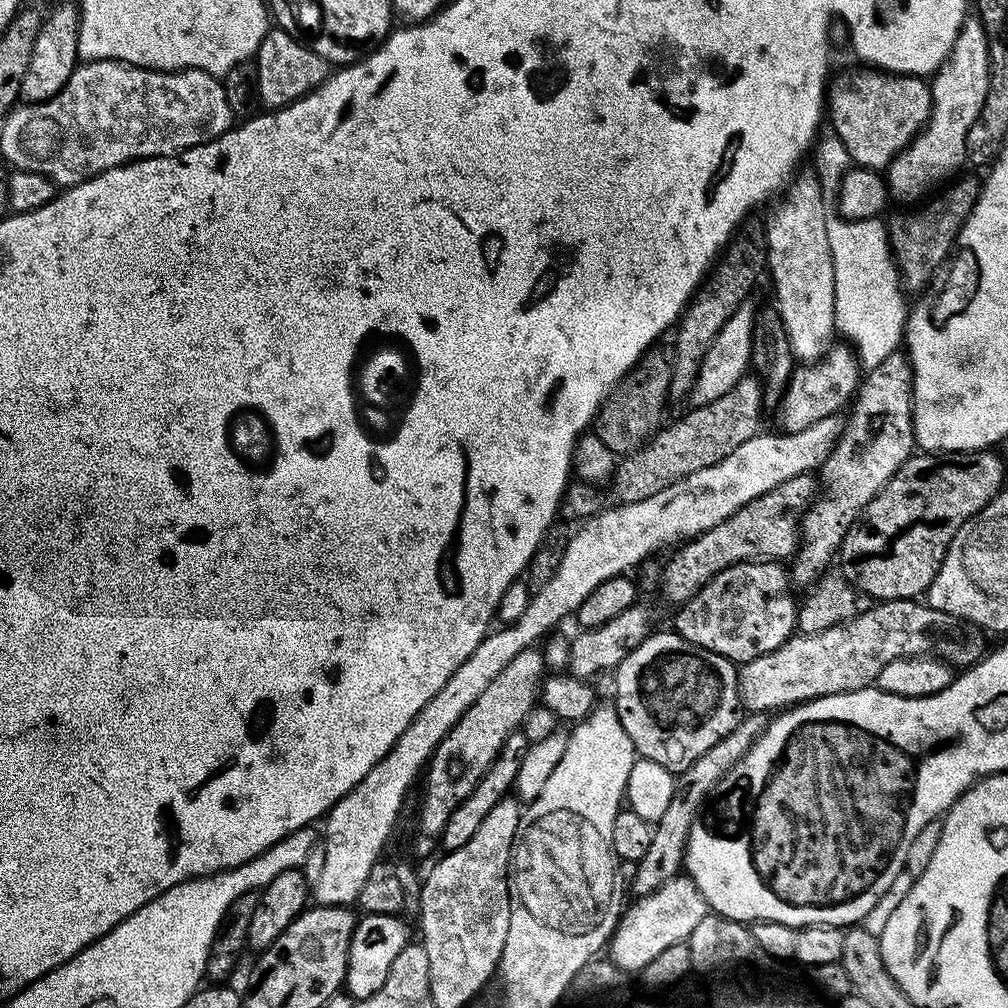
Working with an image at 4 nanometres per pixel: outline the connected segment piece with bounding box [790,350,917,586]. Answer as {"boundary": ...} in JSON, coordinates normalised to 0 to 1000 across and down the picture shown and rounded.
{"boundary":[[[890,347],[879,351],[879,355],[871,359],[871,363],[856,370],[841,411],[833,436],[812,465],[812,472],[816,480],[815,490],[807,495],[798,510],[798,515],[794,517],[796,542],[791,543],[784,556],[784,574],[790,581],[794,579],[805,581],[811,573],[822,566],[824,560],[821,559],[824,556],[826,559],[830,555],[833,539],[841,529],[841,523],[850,516],[860,500],[876,486],[881,476],[889,471],[891,465],[907,451],[910,438],[909,428],[905,422],[905,358],[896,348]]]}

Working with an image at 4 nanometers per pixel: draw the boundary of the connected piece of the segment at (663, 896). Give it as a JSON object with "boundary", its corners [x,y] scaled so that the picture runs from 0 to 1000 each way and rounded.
{"boundary":[[[682,867],[653,878],[647,885],[630,890],[631,894],[620,903],[607,925],[606,951],[617,958],[638,957],[647,945],[668,936],[672,931],[682,930],[688,919],[700,907],[700,894],[691,877]]]}

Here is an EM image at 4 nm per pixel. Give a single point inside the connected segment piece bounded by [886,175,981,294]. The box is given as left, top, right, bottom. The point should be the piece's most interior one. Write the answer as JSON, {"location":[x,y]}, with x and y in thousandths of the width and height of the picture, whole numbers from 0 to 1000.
{"location":[915,238]}

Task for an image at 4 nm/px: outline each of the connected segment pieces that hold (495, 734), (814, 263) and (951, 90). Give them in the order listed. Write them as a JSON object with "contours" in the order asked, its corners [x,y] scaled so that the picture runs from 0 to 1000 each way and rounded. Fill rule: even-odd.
{"contours":[[[[535,642],[523,643],[506,653],[506,657],[502,657],[502,665],[498,665],[498,669],[494,669],[494,673],[490,673],[490,677],[486,677],[478,688],[474,688],[474,696],[470,696],[470,700],[466,700],[466,704],[454,712],[453,718],[433,740],[419,770],[422,790],[413,806],[413,818],[409,821],[411,848],[421,849],[429,840],[434,840],[434,830],[439,825],[446,808],[475,776],[481,763],[492,754],[504,729],[519,719],[526,703],[533,701],[534,684],[541,667],[540,653]],[[448,758],[464,758],[464,767],[452,770]]],[[[809,173],[791,174],[778,188],[773,198],[774,203],[767,208],[766,215],[762,218],[762,231],[756,234],[760,243],[760,270],[761,273],[766,273],[766,278],[770,281],[768,306],[774,311],[774,317],[782,332],[787,354],[794,359],[809,359],[821,348],[829,329],[827,256],[823,252],[823,236],[819,228],[823,210],[817,204],[819,195],[813,184],[813,177]]],[[[960,18],[952,27],[952,33],[948,36],[939,60],[924,76],[925,112],[921,122],[904,143],[887,156],[879,168],[879,186],[886,199],[916,199],[926,188],[947,176],[953,170],[952,166],[957,166],[958,133],[962,133],[962,125],[966,125],[974,109],[974,101],[978,101],[978,89],[981,85],[982,50],[978,30],[971,19]]]]}

